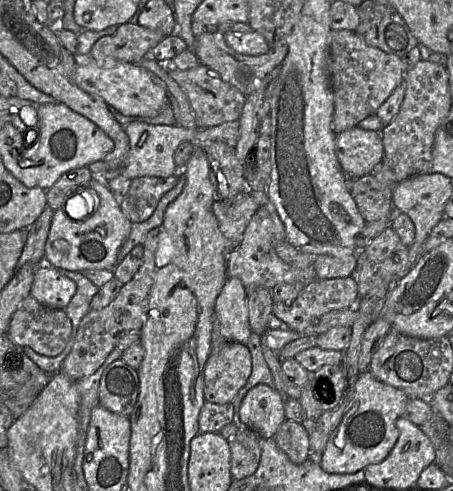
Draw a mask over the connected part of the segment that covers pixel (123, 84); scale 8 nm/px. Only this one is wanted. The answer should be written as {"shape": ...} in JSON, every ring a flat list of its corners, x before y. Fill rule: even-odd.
{"shape":[[81,60,74,70,73,80,80,89,101,98,125,116,154,117,168,105,165,89,137,64,119,62,112,66,102,66,92,60]]}

